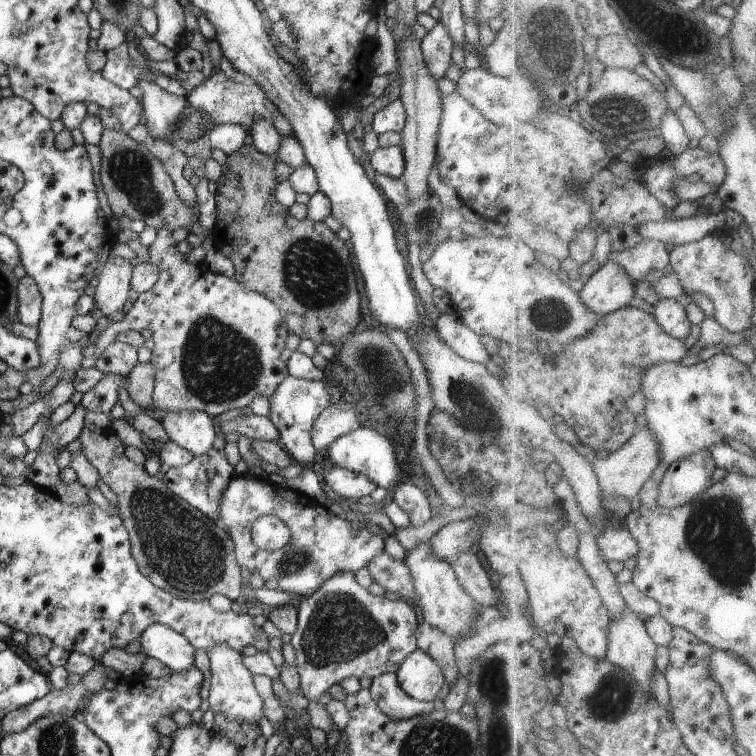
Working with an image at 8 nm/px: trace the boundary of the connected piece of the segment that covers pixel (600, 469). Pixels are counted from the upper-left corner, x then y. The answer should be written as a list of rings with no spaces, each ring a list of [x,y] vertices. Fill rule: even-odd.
[[[649,424],[640,428],[637,435],[625,447],[618,452],[611,453],[610,458],[607,459],[598,458],[596,451],[582,442],[576,448],[578,453],[590,458],[606,495],[620,495],[628,497],[630,500],[638,497],[640,490],[648,482],[648,478],[652,478],[656,468],[663,462],[661,442],[657,437],[657,432]]]

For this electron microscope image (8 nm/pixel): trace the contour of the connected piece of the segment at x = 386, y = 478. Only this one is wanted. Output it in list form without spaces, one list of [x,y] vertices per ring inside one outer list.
[[[361,426],[347,435],[338,437],[326,449],[334,466],[367,476],[376,486],[387,488],[390,492],[406,479],[398,460],[396,442],[373,429]]]

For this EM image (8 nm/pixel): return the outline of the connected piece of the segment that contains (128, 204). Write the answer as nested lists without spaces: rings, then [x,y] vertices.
[[[106,129],[97,144],[102,154],[100,178],[113,216],[118,219],[128,216],[131,220],[142,220],[155,229],[190,228],[200,213],[197,206],[188,206],[178,197],[174,184],[162,162],[147,147],[131,139],[122,130]]]

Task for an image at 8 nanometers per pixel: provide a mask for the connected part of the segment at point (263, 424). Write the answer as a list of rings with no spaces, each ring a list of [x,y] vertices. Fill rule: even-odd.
[[[238,415],[232,420],[224,421],[219,429],[219,434],[226,439],[246,436],[259,441],[277,441],[278,429],[268,417],[254,415]]]

